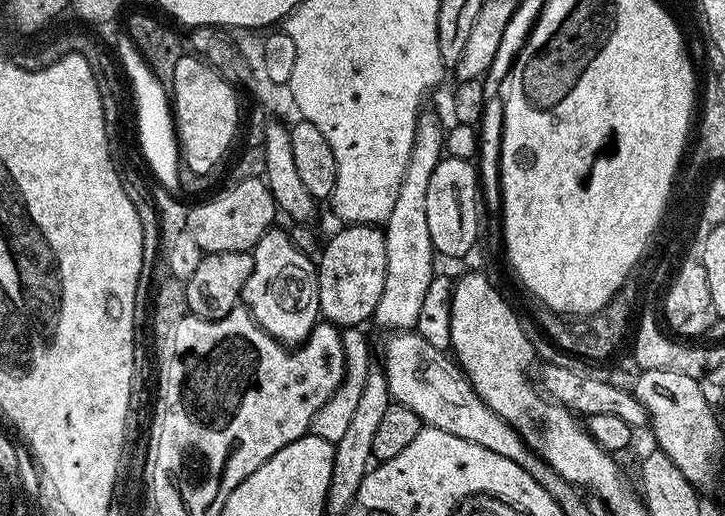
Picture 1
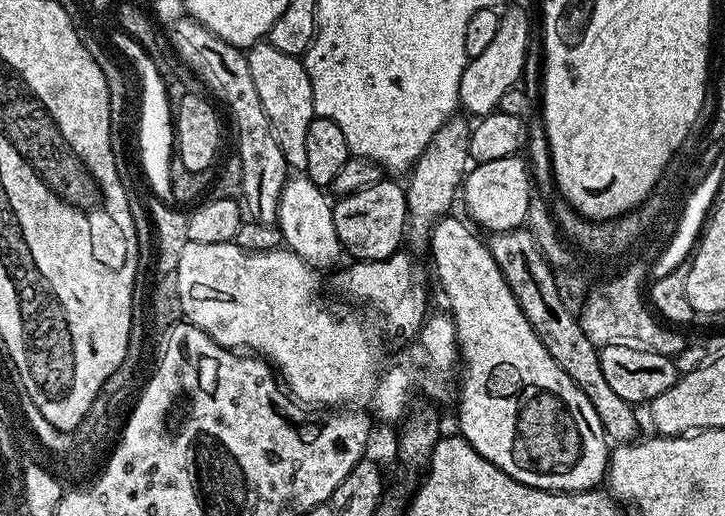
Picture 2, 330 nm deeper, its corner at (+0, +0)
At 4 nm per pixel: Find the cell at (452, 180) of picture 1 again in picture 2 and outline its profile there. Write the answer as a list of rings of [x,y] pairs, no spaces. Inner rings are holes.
[[[519,155],[498,158],[494,162],[482,162],[469,167],[462,185],[462,204],[464,200],[464,208],[472,215],[473,225],[481,224],[489,228],[492,234],[512,232],[515,228],[525,227],[527,207],[530,206],[533,191],[530,169]]]

